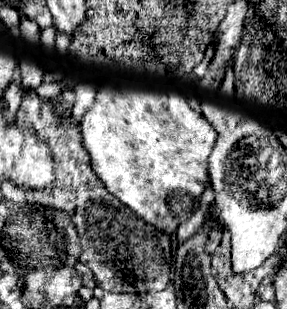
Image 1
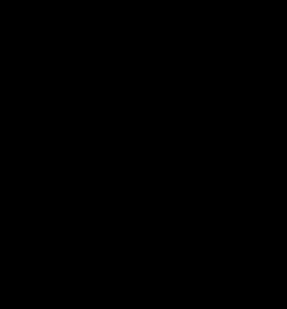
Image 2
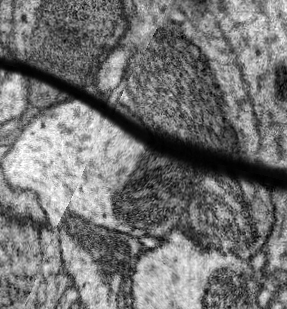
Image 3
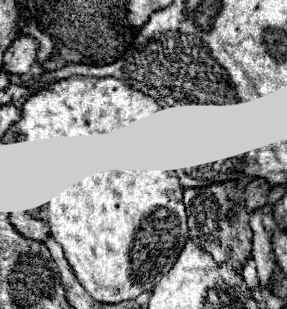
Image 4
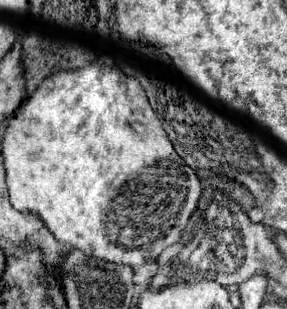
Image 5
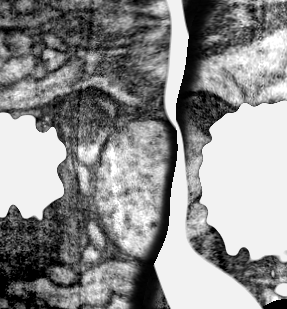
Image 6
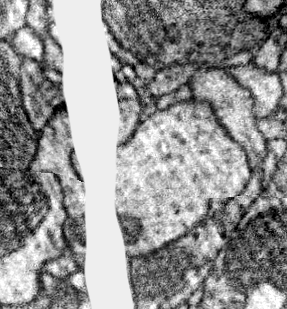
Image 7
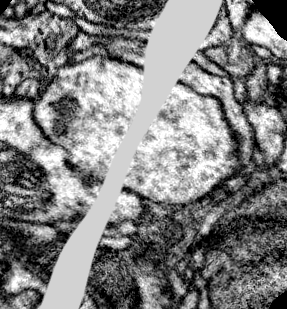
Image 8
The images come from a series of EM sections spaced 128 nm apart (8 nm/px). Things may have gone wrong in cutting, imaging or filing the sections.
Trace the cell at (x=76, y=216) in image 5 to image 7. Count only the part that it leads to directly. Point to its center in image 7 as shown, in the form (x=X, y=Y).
(x=176, y=181)

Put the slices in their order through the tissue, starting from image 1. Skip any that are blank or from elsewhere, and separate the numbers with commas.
1, 7, 8, 6, 4, 3, 5

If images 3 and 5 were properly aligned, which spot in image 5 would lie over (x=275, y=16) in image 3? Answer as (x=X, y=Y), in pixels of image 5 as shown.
(x=261, y=38)

